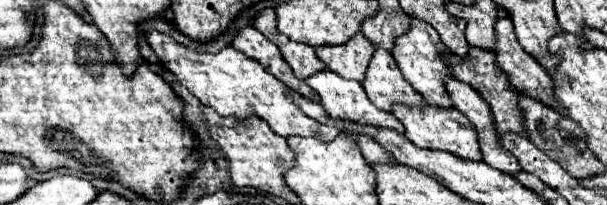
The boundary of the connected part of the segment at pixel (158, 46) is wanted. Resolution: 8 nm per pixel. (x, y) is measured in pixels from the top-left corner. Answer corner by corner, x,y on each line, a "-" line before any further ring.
157,29
145,31
145,37
147,37
147,43
151,45
151,49
161,59
161,63
203,105
211,105
219,115
245,119
249,113
255,113
257,117
265,119
277,135
283,135
283,137
285,135
301,135
301,137
319,137
323,141
331,141
337,137
339,129
321,125
321,123
309,119
307,115
303,115
287,97
287,87
283,83
279,83
273,75
269,75
265,71
265,67
261,67
261,63
245,57
237,49
223,47
217,53
201,53
197,49
177,43
173,37
169,37

